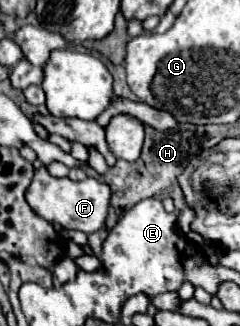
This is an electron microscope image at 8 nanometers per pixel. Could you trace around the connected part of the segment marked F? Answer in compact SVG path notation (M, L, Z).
M40 167L26 189L26 201L30 207L44 217L46 221L60 225L64 229L78 229L84 233L94 233L104 225L108 205L110 205L110 187L96 179L84 179L84 181L70 181L68 177L56 179L48 175L46 167Z

